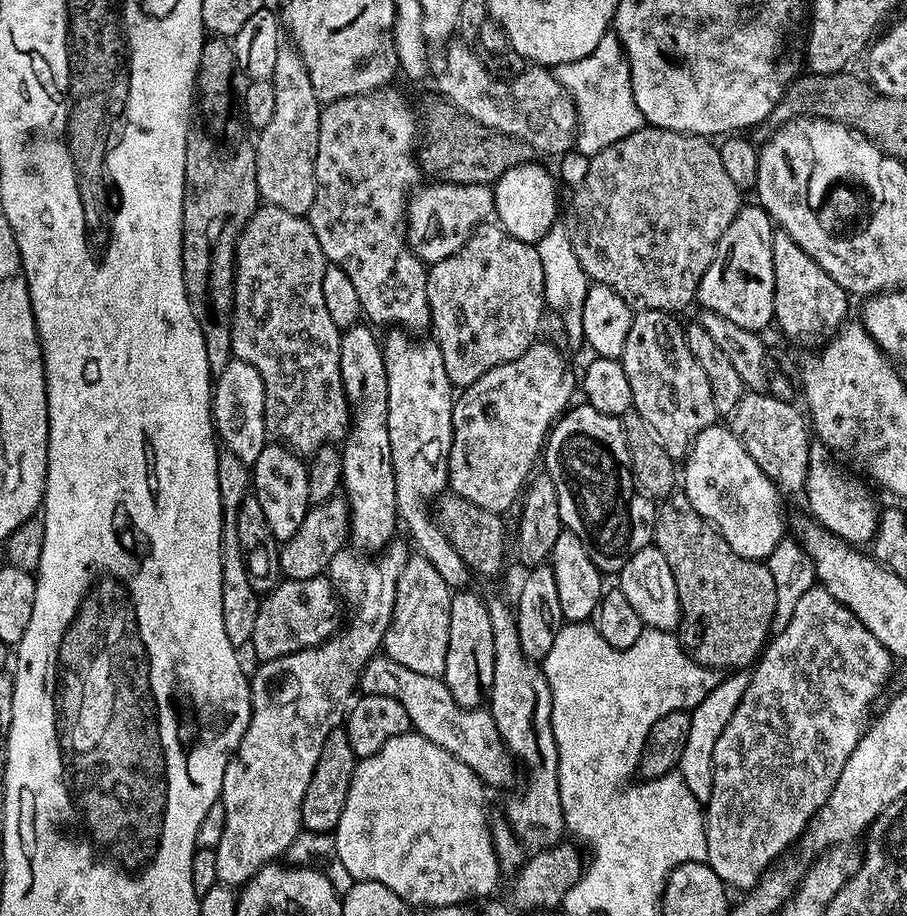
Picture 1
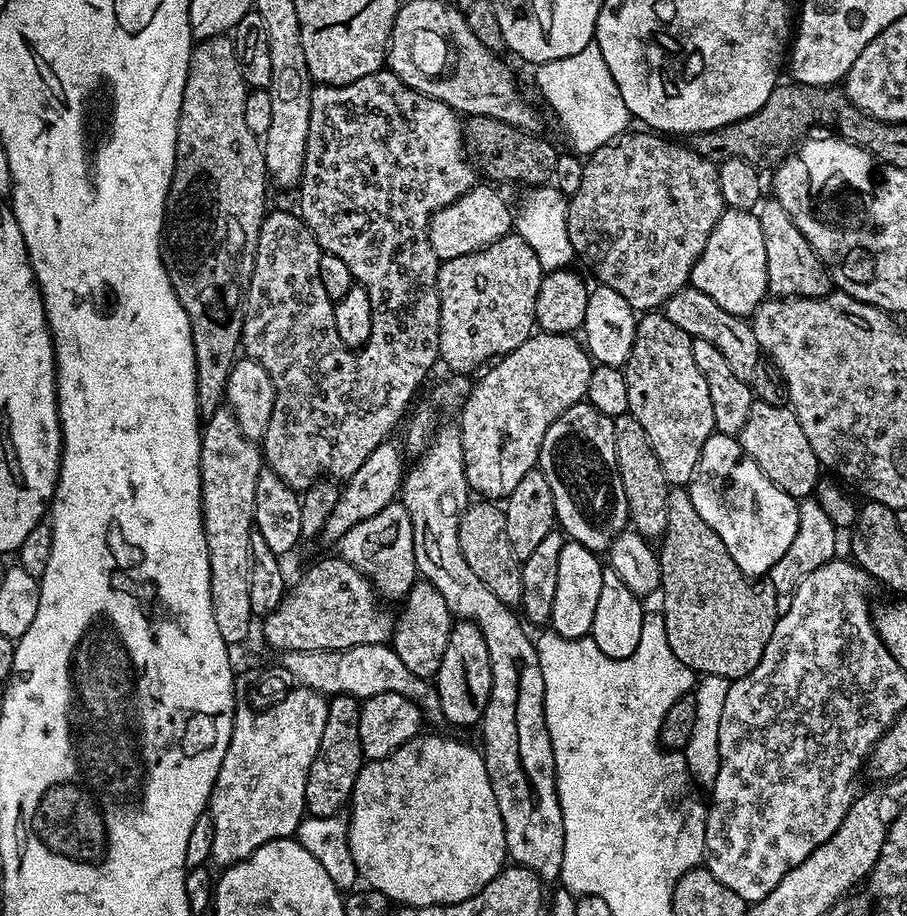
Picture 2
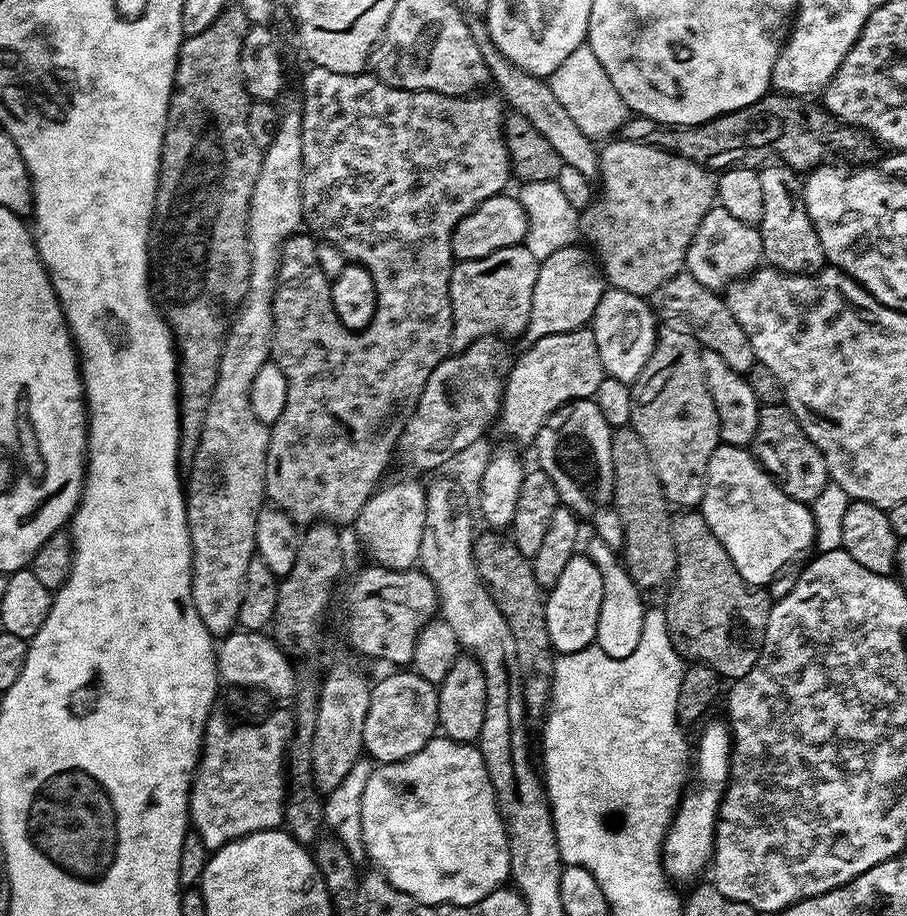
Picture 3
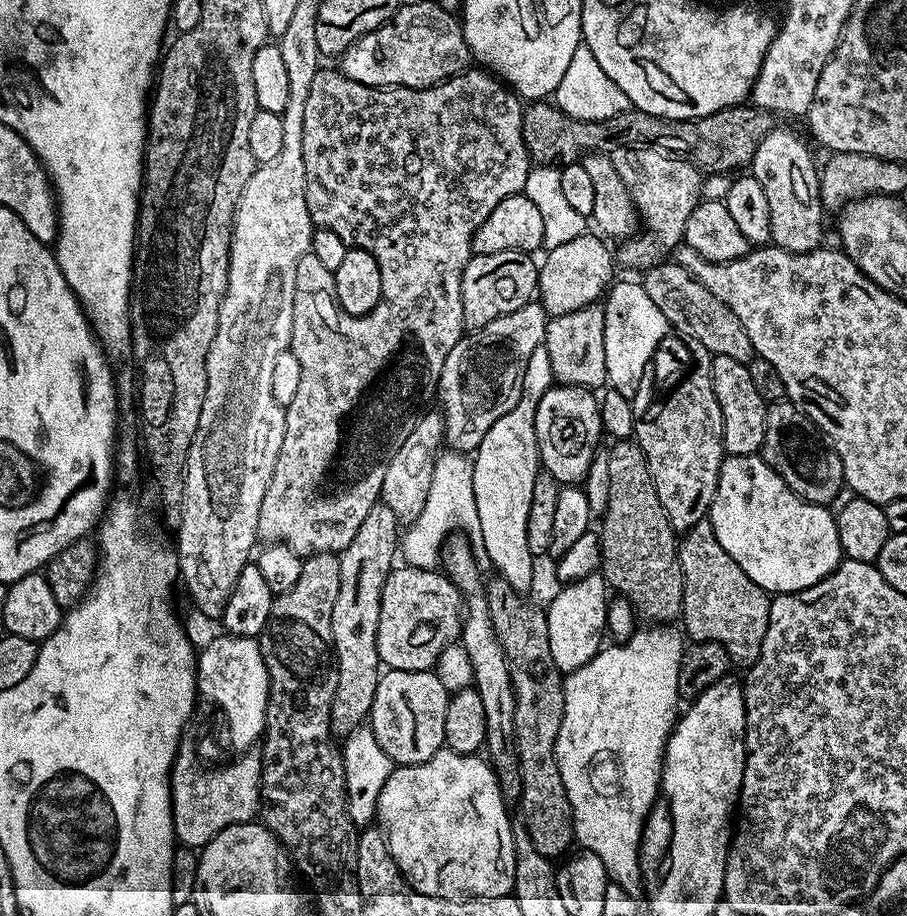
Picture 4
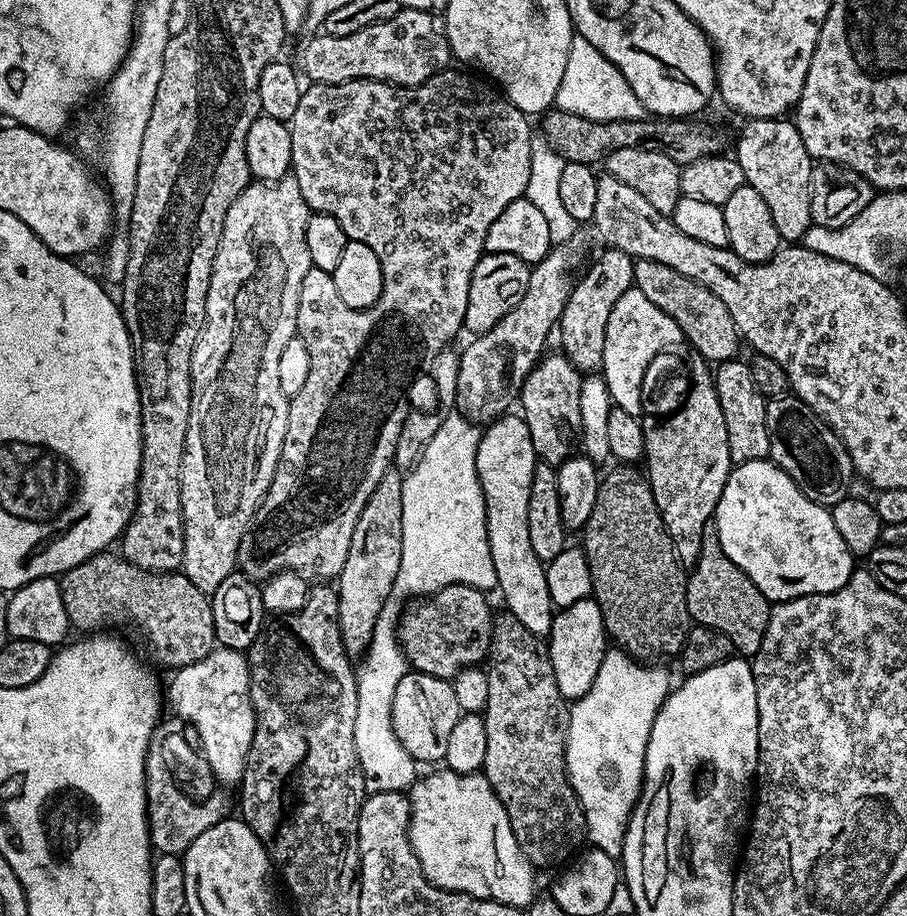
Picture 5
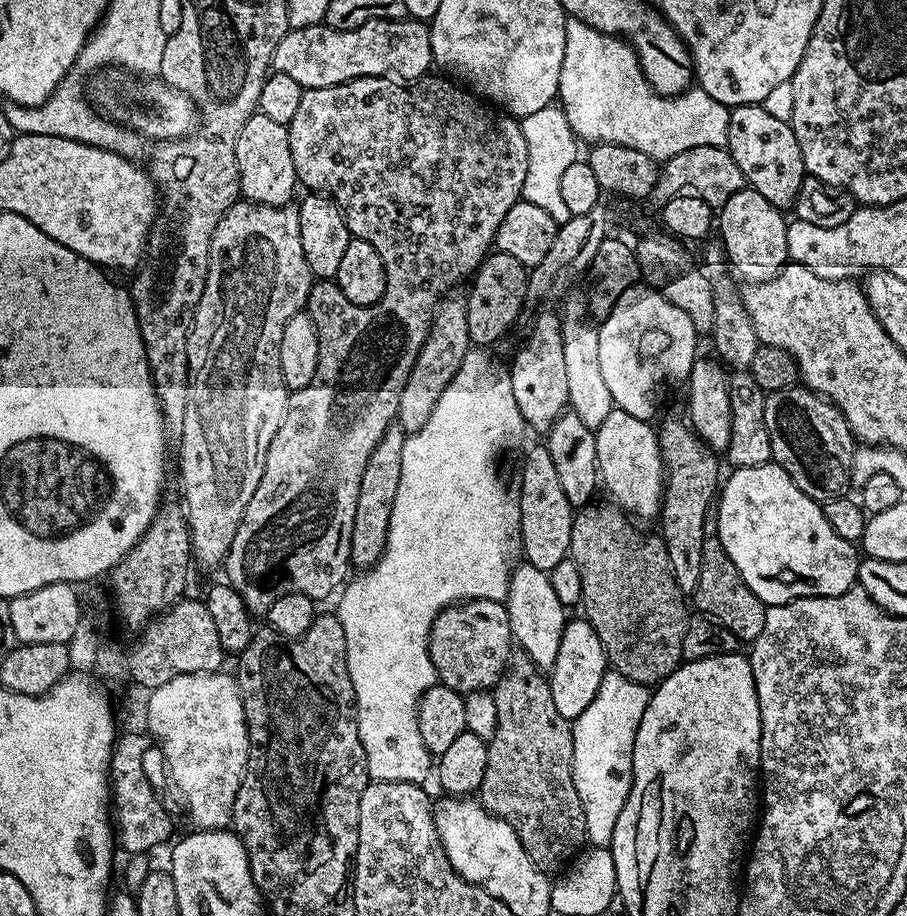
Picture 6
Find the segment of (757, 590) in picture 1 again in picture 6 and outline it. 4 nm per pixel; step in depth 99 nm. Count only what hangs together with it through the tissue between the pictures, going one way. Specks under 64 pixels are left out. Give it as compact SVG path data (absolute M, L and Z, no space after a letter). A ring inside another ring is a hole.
M712 518L706 522L702 542L702 575L698 577L694 599L700 607L697 609L703 615L722 622L722 626L726 626L726 630L730 630L730 634L734 634L741 642L756 640L758 634L762 634L762 626L766 626L766 606L760 601L758 594L754 594L750 586L746 586L742 574L738 574L738 566L730 562L730 554L726 554L718 538L718 526Z

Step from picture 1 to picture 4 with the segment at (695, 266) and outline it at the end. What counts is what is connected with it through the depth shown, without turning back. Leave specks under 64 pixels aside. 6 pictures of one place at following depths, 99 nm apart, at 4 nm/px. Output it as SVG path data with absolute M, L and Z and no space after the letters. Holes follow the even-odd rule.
M655 146L619 148L610 155L614 162L614 170L618 170L618 178L622 178L623 185L630 192L630 198L636 207L636 215L643 228L639 234L619 245L619 263L621 265L624 263L628 268L640 268L639 270L663 264L677 248L681 247L686 221L690 219L690 210L694 210L694 206L702 199L700 195L702 173L690 162L662 152Z

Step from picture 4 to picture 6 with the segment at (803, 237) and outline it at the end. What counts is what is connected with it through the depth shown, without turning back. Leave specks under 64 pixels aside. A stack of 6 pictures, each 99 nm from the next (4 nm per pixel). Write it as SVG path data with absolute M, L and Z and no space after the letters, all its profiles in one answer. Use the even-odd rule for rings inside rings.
M743 104L729 111L727 149L751 188L775 208L788 210L795 205L806 175L802 150L798 150L791 123L766 109L764 104Z

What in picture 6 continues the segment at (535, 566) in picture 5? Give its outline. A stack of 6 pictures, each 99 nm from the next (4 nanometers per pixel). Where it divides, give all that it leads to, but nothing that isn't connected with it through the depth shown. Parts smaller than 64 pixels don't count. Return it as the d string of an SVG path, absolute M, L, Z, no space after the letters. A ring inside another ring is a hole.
M527 562L517 565L512 572L508 596L504 602L510 614L510 628L515 643L541 671L549 671L558 656L562 630L568 621L566 606L558 601L547 572L538 570Z

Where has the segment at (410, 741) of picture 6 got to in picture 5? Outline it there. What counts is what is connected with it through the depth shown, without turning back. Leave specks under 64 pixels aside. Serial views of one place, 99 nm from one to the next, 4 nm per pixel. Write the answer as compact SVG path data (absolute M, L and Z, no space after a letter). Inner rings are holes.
M452 410L441 419L434 438L424 448L420 459L404 476L402 490L402 562L398 566L396 581L392 587L392 600L427 598L433 592L451 584L465 584L481 590L495 589L496 578L490 545L487 542L486 506L482 486L479 484L475 455L481 429L467 415ZM396 602L385 604L378 622L374 626L368 651L358 664L356 689L358 690L358 718L354 718L354 746L358 750L358 762L362 770L365 793L404 792L418 779L417 761L402 746L392 722L392 703L396 697L398 682L410 665L404 659L404 649L398 639L398 617L401 605Z

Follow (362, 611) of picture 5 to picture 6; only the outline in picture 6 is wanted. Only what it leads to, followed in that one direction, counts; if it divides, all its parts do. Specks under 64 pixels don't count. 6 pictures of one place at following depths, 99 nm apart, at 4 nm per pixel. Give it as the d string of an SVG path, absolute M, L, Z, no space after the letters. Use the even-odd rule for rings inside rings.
M399 422L392 423L382 434L382 442L374 448L366 471L362 474L362 486L358 486L358 506L354 510L352 531L352 559L357 569L367 570L380 560L384 553L386 538L390 530L390 512L394 510L394 498L398 498L398 481L402 478L402 450L406 433Z

